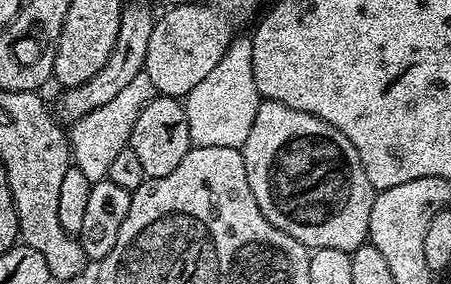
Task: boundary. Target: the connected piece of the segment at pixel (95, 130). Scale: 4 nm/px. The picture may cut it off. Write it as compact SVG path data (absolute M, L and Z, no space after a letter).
M145 71L138 73L114 99L109 99L109 103L97 107L97 111L89 111L89 115L70 126L69 140L73 164L85 174L85 179L93 183L107 180L113 158L130 146L133 123L137 123L137 115L155 96L157 90L153 79L149 79Z

